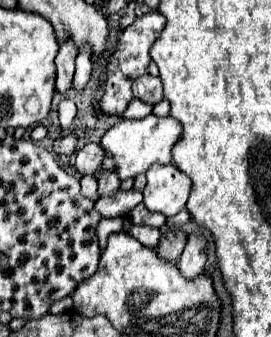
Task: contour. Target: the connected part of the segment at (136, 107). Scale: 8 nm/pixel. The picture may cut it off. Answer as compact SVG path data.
M131 100L129 102L129 106L127 106L127 110L123 112L123 118L145 118L145 116L149 116L153 112L153 106L151 104L145 104L145 102L141 102L141 100Z

